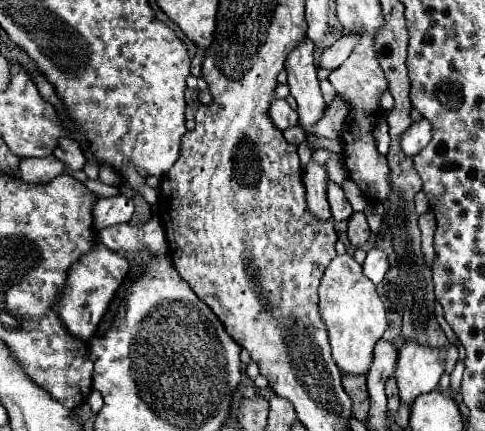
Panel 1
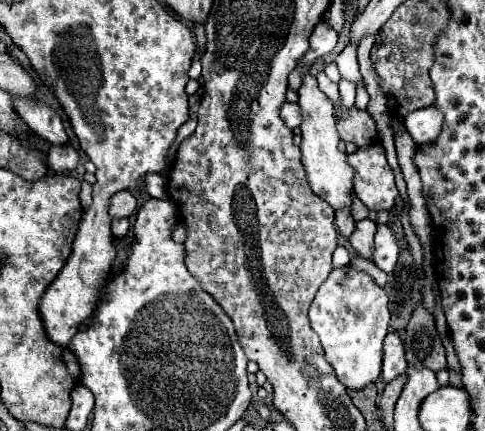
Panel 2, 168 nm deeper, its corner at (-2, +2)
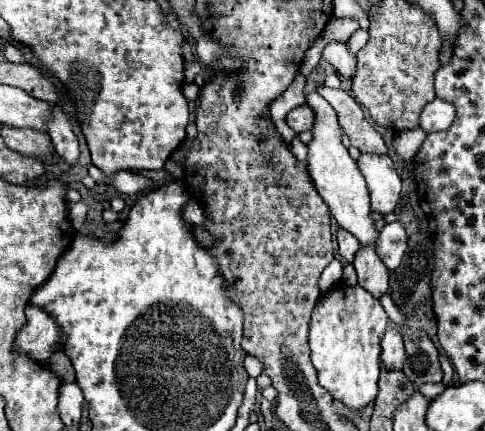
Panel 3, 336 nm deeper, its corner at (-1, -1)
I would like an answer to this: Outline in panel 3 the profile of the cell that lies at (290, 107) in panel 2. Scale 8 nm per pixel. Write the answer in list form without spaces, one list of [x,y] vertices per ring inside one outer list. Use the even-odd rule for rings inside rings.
[[[302,104],[294,110],[288,112],[286,116],[286,122],[288,126],[294,130],[294,132],[306,132],[306,130],[312,130],[314,128],[314,122],[316,122],[316,114],[314,110],[308,106],[308,104]]]

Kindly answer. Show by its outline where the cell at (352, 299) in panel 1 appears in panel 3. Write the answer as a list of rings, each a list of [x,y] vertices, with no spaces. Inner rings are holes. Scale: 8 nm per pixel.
[[[340,284],[324,294],[310,324],[312,364],[318,370],[320,386],[332,394],[334,400],[346,404],[350,410],[362,410],[376,400],[380,376],[380,336],[386,332],[388,316],[380,300],[372,298],[360,286]]]

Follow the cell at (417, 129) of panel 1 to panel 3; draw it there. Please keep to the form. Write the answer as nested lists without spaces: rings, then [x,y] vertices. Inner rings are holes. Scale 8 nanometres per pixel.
[[[434,98],[430,104],[424,106],[422,114],[420,114],[420,128],[424,128],[426,132],[438,132],[438,130],[448,130],[450,124],[456,118],[456,110],[454,104]]]

